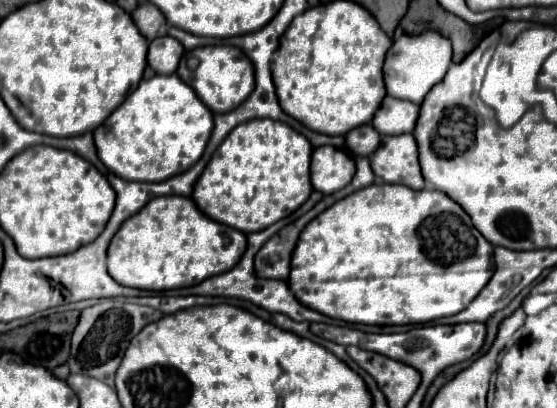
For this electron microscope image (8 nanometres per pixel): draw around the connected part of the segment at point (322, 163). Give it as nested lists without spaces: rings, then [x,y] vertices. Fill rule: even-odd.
[[[321,146],[311,156],[311,184],[323,194],[345,188],[355,176],[353,158],[335,146]]]

